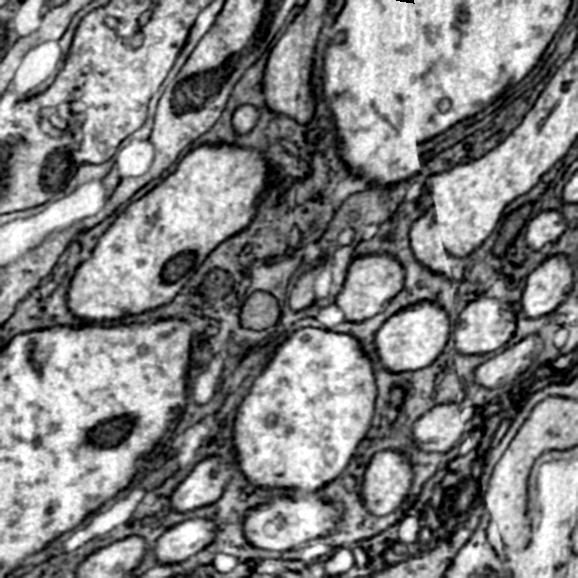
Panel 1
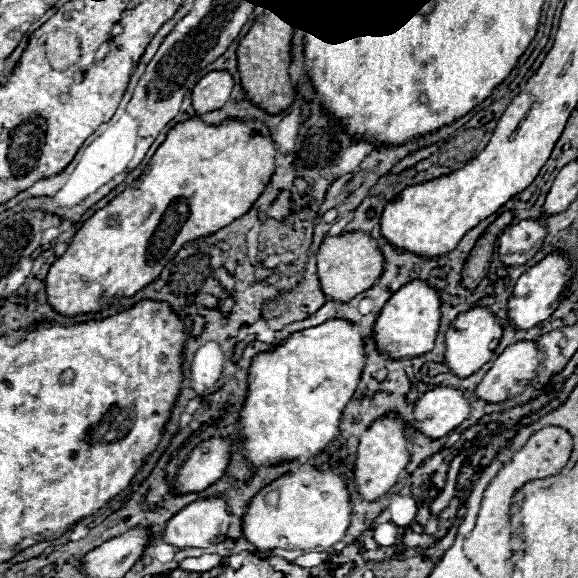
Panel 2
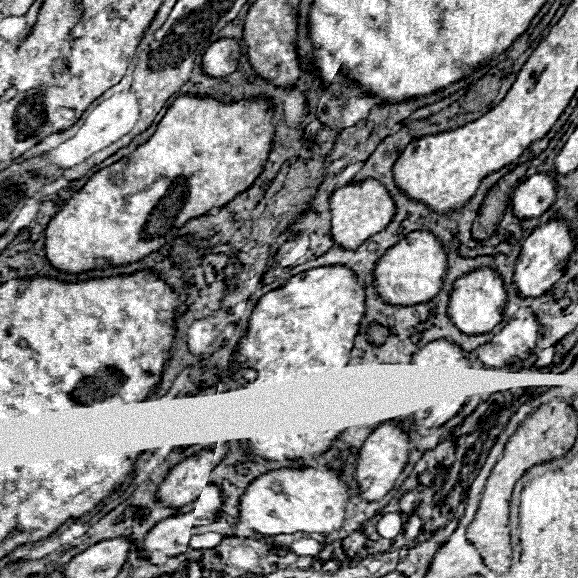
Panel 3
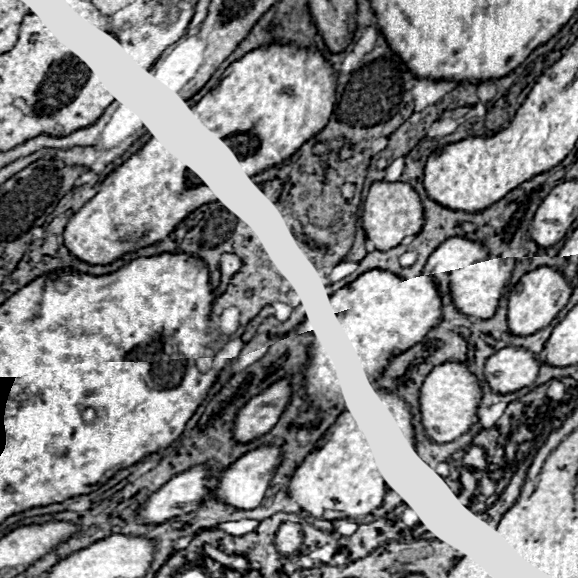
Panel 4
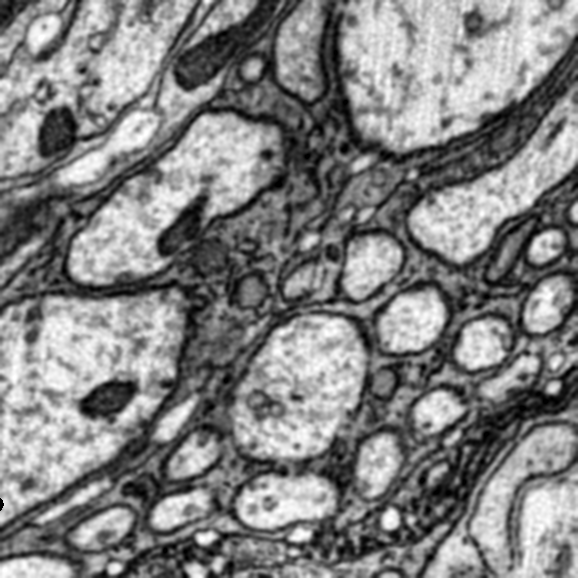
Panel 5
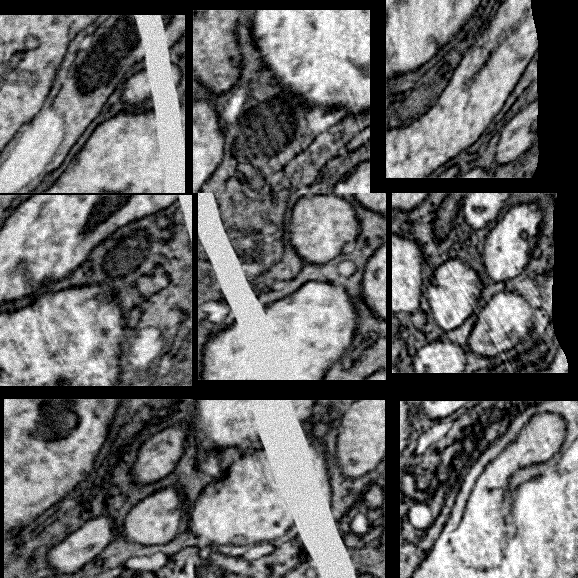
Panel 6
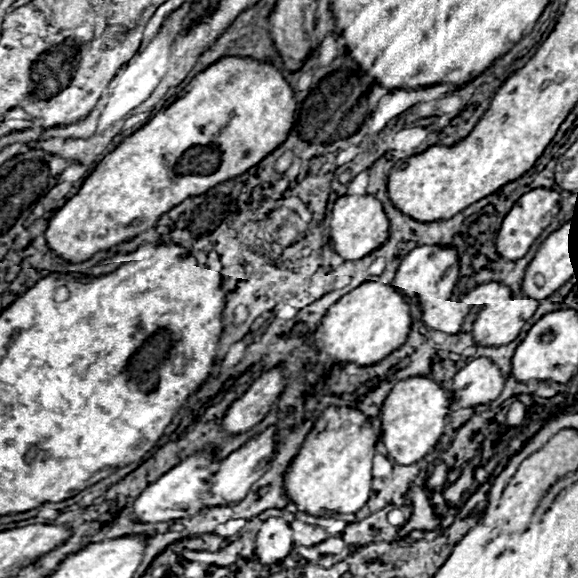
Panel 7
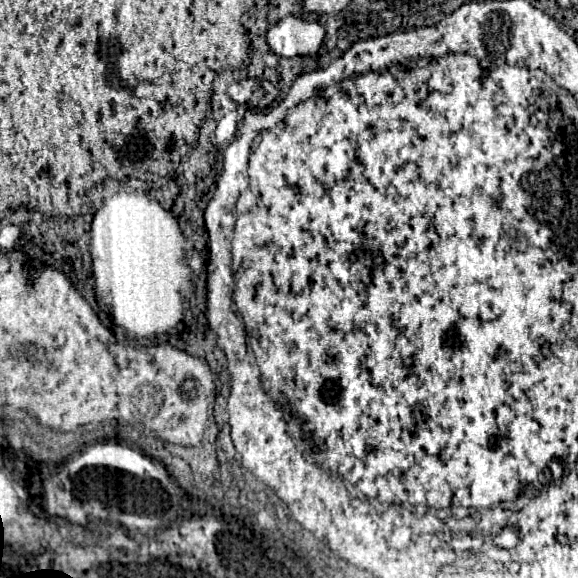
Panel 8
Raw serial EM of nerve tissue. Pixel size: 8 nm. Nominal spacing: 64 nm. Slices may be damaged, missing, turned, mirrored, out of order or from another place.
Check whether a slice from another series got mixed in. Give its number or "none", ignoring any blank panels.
8

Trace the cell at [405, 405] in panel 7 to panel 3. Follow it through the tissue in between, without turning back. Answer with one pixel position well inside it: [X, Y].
[386, 452]

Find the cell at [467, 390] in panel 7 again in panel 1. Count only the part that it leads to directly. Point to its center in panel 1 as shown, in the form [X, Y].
[437, 432]

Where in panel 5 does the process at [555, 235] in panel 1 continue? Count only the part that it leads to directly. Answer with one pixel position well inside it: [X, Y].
[547, 245]

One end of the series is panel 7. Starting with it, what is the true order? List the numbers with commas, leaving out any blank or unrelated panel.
7, 4, 6, 2, 3, 5, 1

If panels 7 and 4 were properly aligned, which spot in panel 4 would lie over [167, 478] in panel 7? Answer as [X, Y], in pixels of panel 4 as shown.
[189, 471]

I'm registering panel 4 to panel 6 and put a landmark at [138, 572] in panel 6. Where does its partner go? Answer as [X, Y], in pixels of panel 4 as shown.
[217, 538]

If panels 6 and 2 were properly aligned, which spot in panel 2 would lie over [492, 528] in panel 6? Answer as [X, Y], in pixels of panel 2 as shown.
[507, 542]

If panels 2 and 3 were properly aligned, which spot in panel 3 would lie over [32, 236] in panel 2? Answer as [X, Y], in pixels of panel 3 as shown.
[36, 185]

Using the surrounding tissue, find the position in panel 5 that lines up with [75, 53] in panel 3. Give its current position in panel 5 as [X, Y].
[107, 55]

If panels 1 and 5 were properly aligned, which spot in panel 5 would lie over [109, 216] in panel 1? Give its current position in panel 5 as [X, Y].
[106, 189]

